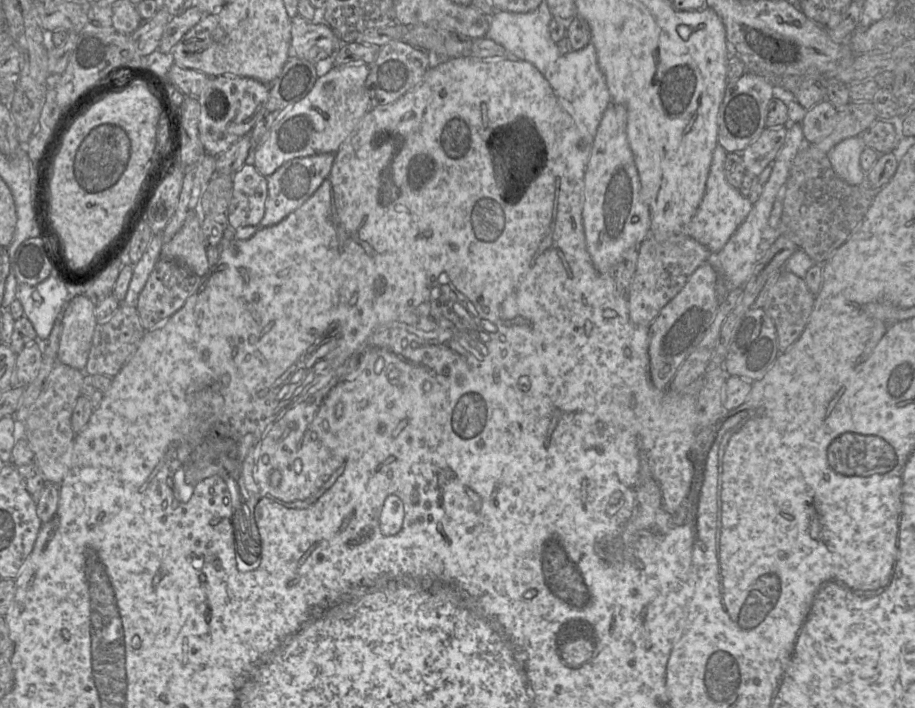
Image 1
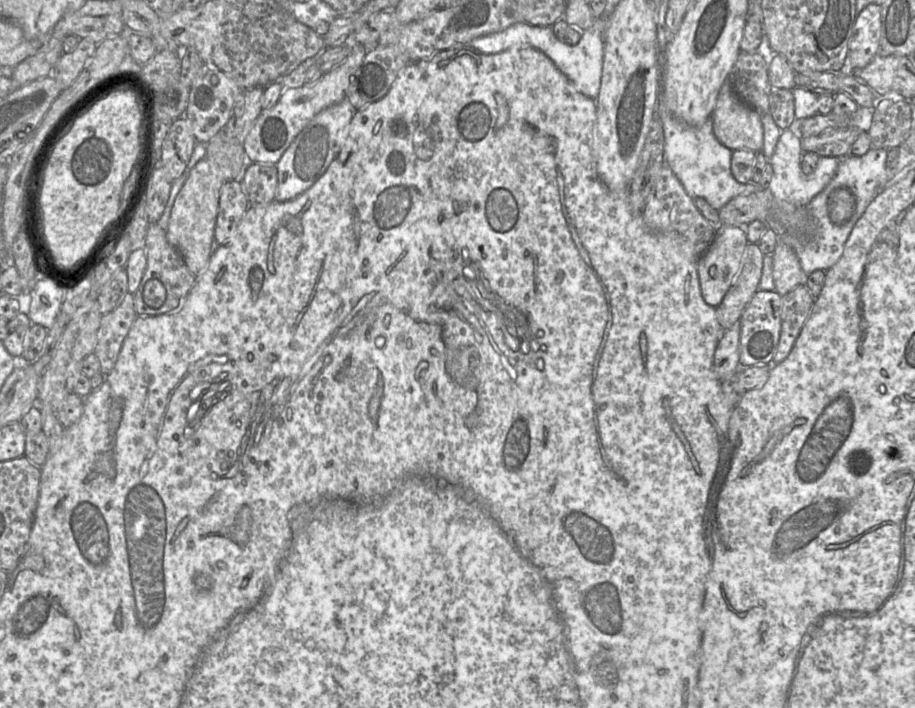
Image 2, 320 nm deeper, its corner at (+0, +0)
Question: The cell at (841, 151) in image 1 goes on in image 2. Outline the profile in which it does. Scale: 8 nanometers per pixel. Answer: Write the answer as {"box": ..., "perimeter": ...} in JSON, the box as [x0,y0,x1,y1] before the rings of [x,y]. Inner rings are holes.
{"box":[768,130,841,207],"perimeter":[[[782,130],[773,155],[770,158],[773,167],[773,176],[768,189],[780,200],[787,201],[796,206],[805,207],[820,192],[822,192],[835,176],[841,158],[821,156],[817,167],[812,174],[805,174],[801,168],[803,149],[802,135],[796,135],[791,130]]]}

